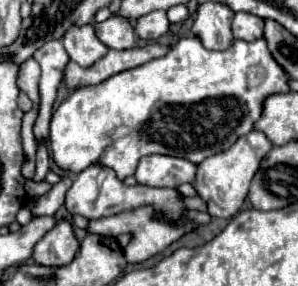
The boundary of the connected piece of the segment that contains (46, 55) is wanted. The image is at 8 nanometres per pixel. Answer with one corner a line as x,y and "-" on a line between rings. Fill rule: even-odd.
52,40
52,42
46,42
40,50
36,50
34,60
42,68
42,76
40,76
42,104
40,104
40,112
32,132
36,142
48,142
48,118
52,116
56,90
64,78
64,68
70,62
70,56
64,50
64,44
60,40

